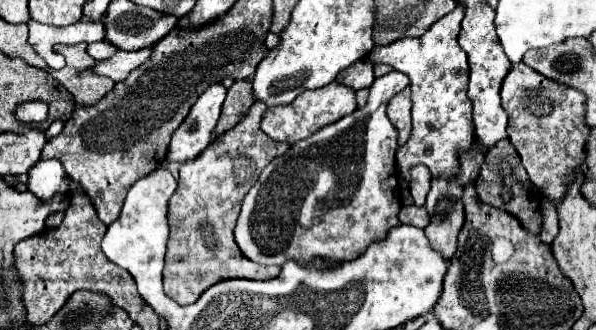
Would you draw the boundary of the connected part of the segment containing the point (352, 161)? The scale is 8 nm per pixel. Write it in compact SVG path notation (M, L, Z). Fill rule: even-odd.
M389 72L381 78L375 78L371 88L369 88L369 98L367 98L367 104L363 108L357 108L353 114L349 116L343 116L341 120L321 128L319 132L315 132L313 136L297 142L291 146L291 150L285 154L285 156L279 156L275 158L259 176L259 180L253 184L253 188L247 192L247 196L243 198L243 206L241 206L241 214L239 214L239 220L237 220L237 226L235 226L235 242L239 246L239 250L243 252L243 256L247 256L249 260L257 262L257 264L277 264L281 266L285 260L299 260L299 262L309 262L311 258L315 256L323 256L327 260L333 262L341 262L341 260L353 260L357 256L361 256L361 252L365 252L365 248L371 244L371 240L381 240L381 236L385 236L385 232L389 228L393 228L399 218L399 214L402 202L398 194L397 180L397 164L395 164L395 150L397 150L397 128L391 124L389 116L387 116L387 104L391 100L391 96L395 96L397 92L401 92L403 88L409 86L409 78L405 78L401 72Z

